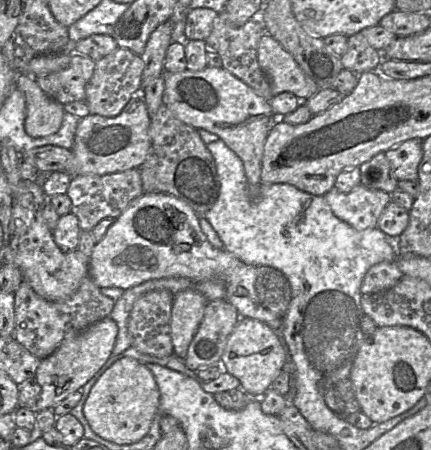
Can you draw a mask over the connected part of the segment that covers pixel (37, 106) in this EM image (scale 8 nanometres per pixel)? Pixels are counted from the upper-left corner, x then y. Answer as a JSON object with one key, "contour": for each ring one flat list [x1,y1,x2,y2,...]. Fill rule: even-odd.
{"contour":[[20,73,16,79,16,88,22,91,26,98,25,131,34,138,53,135,59,131,63,124,65,109,64,105,48,96,39,86,36,77,26,73]]}

